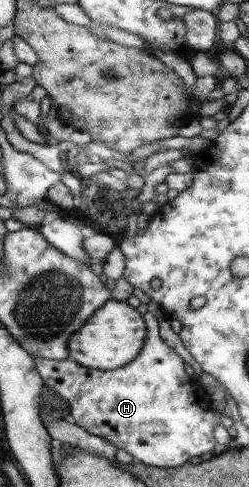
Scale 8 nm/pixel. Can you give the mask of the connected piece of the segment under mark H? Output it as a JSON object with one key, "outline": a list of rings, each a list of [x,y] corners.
{"outline":[[[149,311],[144,314],[148,337],[143,351],[123,368],[102,370],[80,362],[50,360],[31,354],[45,384],[53,388],[70,408],[73,424],[110,441],[141,462],[158,468],[177,468],[191,457],[215,449],[213,427],[221,424],[211,404],[205,405],[199,389],[185,373],[183,358],[159,336],[159,322]]]}

